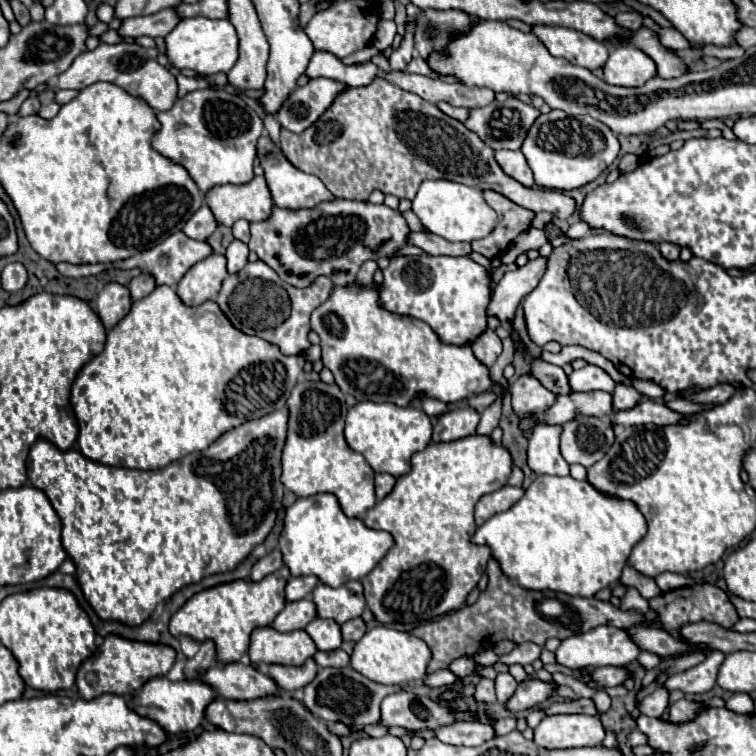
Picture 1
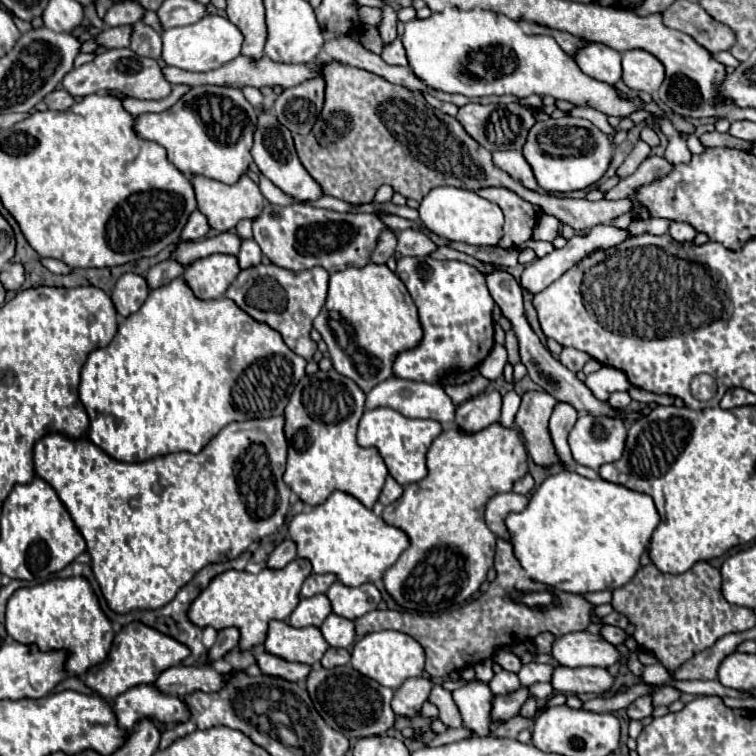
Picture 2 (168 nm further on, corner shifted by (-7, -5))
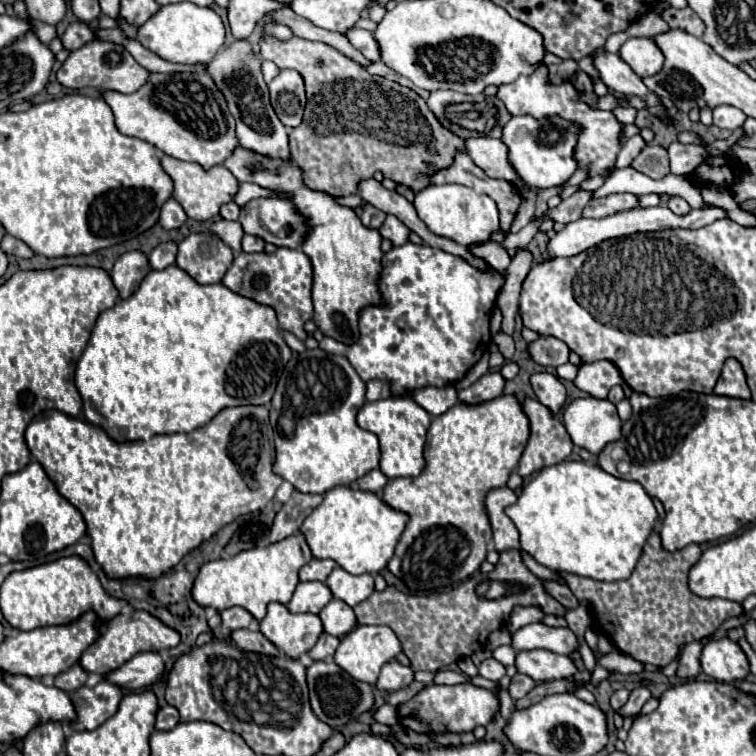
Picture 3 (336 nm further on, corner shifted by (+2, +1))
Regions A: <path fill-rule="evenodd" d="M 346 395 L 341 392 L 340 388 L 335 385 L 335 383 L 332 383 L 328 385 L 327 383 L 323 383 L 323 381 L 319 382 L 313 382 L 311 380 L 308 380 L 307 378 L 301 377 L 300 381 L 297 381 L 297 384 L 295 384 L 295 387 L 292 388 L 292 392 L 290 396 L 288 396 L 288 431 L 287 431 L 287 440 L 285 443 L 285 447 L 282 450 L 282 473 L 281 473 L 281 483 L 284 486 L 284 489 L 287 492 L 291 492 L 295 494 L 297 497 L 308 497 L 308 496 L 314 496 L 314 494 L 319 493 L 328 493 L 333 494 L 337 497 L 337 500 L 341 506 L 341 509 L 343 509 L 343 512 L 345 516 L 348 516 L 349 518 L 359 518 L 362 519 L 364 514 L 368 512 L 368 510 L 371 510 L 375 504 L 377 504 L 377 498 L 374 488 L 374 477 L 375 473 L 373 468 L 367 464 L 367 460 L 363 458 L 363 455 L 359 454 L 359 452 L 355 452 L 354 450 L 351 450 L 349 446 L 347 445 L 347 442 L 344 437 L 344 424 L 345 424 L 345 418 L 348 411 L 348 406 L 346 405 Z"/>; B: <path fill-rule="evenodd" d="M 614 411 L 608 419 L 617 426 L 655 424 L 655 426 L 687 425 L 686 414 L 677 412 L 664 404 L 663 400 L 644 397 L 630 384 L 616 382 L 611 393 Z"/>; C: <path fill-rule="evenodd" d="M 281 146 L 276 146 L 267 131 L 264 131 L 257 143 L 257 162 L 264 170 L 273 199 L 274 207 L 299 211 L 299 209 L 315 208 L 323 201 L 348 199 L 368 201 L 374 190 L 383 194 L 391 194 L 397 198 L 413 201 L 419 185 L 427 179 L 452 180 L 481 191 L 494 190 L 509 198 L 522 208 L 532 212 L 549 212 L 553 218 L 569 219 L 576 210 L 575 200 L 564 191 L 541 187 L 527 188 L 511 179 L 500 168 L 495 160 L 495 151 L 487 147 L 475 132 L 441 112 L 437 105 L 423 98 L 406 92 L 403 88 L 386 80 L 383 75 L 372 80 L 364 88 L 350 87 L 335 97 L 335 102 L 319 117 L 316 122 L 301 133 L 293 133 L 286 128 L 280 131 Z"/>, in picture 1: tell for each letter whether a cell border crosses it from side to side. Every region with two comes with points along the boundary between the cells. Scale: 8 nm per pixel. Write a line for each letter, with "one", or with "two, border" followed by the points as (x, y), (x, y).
A: one
B: two, border (644, 398), (632, 408), (614, 411)
C: two, border (280, 147), (281, 152), (296, 167), (314, 175), (334, 198)

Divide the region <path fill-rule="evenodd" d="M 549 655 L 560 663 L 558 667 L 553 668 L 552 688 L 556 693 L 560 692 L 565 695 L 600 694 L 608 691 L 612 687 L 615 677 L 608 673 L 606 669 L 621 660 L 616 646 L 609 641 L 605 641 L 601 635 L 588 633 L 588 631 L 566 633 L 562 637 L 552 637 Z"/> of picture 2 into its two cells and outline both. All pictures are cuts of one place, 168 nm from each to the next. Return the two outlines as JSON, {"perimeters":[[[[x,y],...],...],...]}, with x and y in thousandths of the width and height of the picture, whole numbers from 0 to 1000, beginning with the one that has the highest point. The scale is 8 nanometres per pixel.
{"perimeters":[[[[778,835],[730,843],[726,866],[733,869],[741,881],[754,884],[806,884],[821,873],[815,854],[800,848],[795,840],[778,837]]],[[[738,880],[731,884],[730,910],[735,917],[741,915],[747,919],[799,917],[810,909],[813,901],[813,896],[802,885],[794,882],[754,884]]]]}

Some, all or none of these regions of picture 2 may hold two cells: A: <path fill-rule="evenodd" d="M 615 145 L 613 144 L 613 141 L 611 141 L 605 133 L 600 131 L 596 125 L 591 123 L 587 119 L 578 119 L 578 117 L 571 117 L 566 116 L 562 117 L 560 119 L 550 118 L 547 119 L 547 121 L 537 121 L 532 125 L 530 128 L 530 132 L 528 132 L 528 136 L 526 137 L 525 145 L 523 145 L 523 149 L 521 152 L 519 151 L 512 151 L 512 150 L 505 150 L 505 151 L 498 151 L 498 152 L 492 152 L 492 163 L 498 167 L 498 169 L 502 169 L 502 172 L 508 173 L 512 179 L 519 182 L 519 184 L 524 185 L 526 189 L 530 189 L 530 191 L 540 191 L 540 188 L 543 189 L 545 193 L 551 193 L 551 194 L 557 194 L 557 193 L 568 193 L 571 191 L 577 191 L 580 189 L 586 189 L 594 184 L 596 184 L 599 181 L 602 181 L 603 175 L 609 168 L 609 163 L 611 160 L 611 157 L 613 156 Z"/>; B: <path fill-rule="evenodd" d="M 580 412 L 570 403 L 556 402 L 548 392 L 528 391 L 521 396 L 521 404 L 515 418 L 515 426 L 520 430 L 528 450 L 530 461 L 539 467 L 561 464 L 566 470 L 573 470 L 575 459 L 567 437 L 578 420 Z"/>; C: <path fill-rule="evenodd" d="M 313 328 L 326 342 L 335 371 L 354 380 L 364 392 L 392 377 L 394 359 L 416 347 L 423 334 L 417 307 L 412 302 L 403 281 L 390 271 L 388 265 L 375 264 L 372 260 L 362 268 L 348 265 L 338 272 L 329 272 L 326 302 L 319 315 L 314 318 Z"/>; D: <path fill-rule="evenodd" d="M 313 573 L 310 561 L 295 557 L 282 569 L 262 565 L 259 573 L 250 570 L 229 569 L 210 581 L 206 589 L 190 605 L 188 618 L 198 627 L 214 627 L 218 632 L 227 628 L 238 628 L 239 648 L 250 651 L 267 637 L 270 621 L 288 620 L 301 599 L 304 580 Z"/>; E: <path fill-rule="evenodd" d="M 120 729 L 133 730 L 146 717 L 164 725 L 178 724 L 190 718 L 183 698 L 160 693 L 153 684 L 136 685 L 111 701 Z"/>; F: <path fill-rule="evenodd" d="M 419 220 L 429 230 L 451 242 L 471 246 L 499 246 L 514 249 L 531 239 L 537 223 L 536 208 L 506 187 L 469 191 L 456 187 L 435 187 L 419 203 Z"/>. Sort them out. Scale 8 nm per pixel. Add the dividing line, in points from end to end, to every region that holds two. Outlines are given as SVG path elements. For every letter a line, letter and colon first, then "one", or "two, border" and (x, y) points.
A: two, border (521, 152), (533, 172), (535, 181), (541, 187)
B: two, border (557, 402), (549, 416), (548, 430), (554, 452), (560, 463)
C: one
D: one
E: one
F: two, border (474, 192), (494, 202), (503, 214), (504, 223), (502, 235), (497, 242), (498, 245)

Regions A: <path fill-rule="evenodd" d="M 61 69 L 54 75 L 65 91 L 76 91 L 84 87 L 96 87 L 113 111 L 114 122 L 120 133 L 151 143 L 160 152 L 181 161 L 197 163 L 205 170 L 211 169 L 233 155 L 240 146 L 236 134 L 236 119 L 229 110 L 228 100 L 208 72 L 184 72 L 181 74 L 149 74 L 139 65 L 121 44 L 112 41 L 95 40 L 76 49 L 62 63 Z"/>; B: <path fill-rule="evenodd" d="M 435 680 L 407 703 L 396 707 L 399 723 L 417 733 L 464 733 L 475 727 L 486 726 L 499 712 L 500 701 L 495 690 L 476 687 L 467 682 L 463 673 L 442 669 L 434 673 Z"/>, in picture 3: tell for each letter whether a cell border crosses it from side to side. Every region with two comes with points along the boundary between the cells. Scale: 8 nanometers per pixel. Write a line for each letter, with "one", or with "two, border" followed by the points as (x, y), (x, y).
A: two, border (150, 74), (144, 85), (133, 92), (124, 93), (108, 89), (101, 91)
B: two, border (466, 682), (455, 685), (434, 683)

